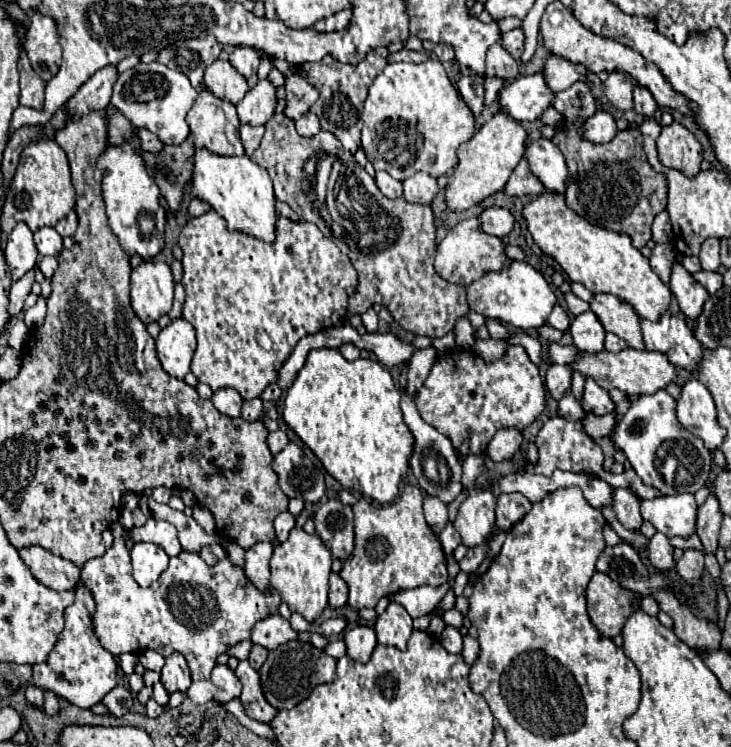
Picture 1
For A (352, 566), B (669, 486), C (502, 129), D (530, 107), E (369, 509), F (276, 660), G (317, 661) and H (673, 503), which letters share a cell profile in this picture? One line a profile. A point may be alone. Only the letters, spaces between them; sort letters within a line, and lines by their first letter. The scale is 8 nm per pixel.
A E
B
C
D
F G
H

